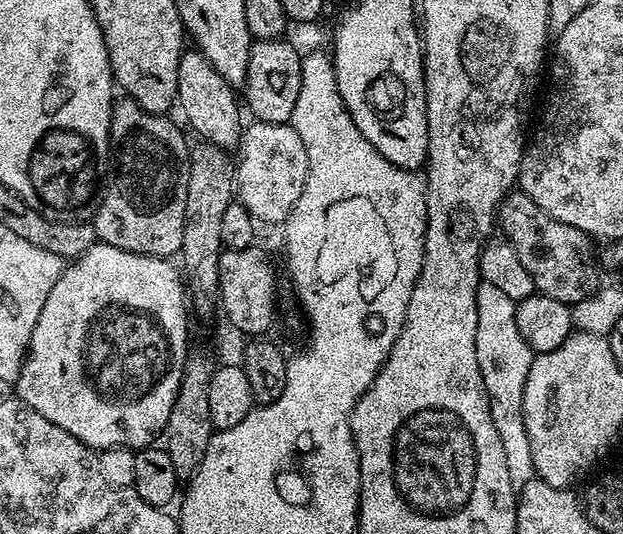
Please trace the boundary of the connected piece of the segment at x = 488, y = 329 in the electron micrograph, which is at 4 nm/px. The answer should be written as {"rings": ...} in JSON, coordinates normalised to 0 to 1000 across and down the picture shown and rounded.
{"rings":[[[774,524],[766,537],[766,588],[769,605],[762,620],[762,657],[769,672],[769,695],[778,719],[778,745],[785,751],[788,785],[807,830],[807,860],[814,860],[814,890],[827,912],[835,912],[859,888],[852,860],[852,830],[846,822],[846,800],[839,792],[839,725],[846,717],[846,695],[859,667],[856,652],[833,627],[827,612],[830,566],[801,545],[787,526]]]}

